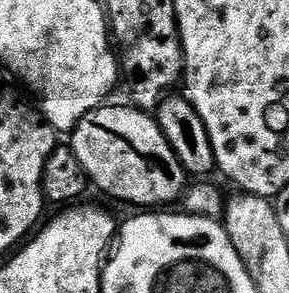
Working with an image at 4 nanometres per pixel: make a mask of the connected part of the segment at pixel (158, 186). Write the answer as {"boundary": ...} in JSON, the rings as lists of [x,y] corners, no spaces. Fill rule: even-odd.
{"boundary":[[[104,103],[94,108],[70,133],[69,147],[77,154],[88,181],[111,196],[136,200],[139,206],[163,206],[166,200],[178,201],[189,184],[189,173],[183,169],[173,146],[167,141],[158,119],[142,107],[126,108],[123,104]]]}

